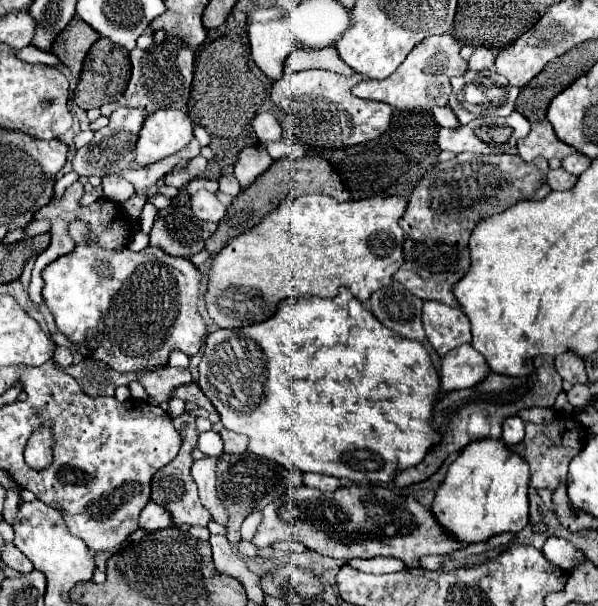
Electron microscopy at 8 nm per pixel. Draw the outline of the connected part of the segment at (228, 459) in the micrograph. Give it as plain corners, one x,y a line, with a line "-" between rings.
246,451
244,455
228,455
224,453
222,463
218,465
218,491
220,497
224,501
224,505
228,507
228,541
232,545
236,545
240,541
240,525
242,521
258,507
268,505
270,501
274,501
276,497
282,497
288,489
296,489
302,485
302,471
298,469
284,469
282,465
268,461
264,457
258,457
250,451

